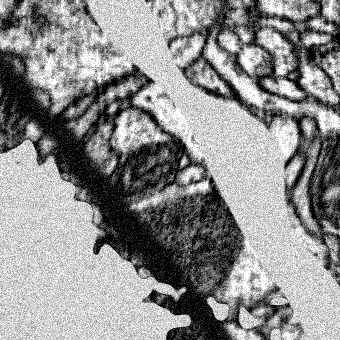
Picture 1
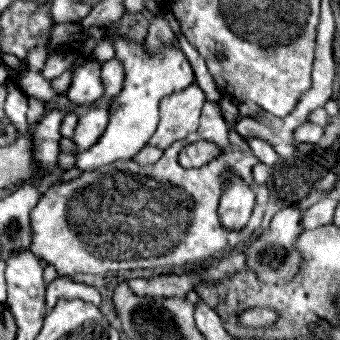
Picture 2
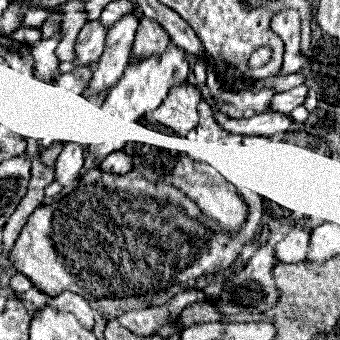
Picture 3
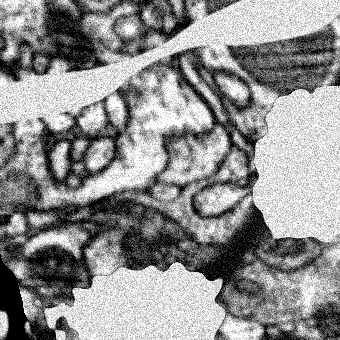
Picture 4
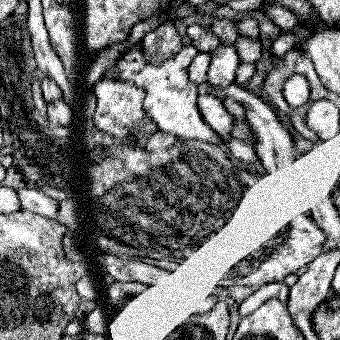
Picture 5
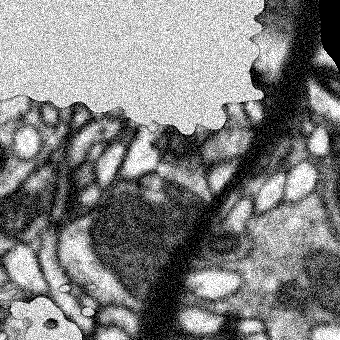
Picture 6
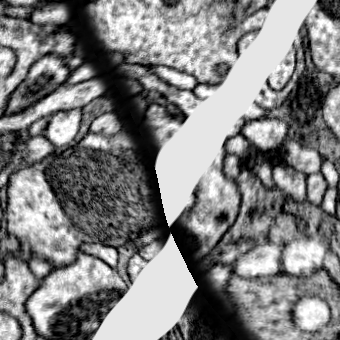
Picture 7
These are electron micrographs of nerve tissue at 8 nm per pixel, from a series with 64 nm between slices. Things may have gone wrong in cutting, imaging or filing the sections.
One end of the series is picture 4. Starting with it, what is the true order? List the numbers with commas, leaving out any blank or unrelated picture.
4, 2, 5, 6, 3, 1, 7

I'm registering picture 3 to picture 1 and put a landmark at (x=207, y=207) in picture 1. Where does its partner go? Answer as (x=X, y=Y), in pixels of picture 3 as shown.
(x=82, y=203)

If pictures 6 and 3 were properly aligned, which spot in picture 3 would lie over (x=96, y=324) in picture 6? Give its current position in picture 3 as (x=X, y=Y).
(x=44, y=313)

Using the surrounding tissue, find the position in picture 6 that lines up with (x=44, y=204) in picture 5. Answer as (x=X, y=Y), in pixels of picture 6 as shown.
(x=271, y=192)

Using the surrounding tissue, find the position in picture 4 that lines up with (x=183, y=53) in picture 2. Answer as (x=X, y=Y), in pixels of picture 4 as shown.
(x=190, y=86)

